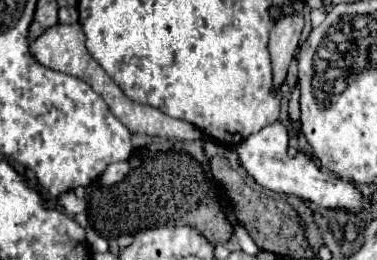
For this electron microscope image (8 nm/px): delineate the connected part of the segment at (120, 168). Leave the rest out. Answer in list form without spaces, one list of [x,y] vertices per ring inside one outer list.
[[[119,161],[119,163],[111,163],[107,167],[107,171],[101,175],[101,185],[115,185],[119,183],[129,171],[129,161]]]

